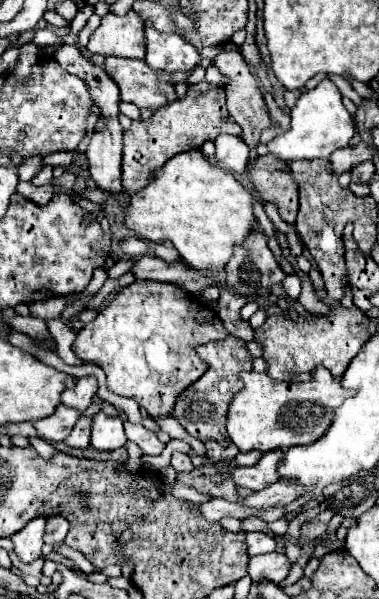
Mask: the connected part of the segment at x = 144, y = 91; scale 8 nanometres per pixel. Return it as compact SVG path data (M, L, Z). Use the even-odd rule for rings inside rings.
M112 56L106 60L104 70L118 84L122 100L134 102L138 108L158 110L178 98L172 78L168 74L160 76L158 72L152 72L144 60L120 60Z

